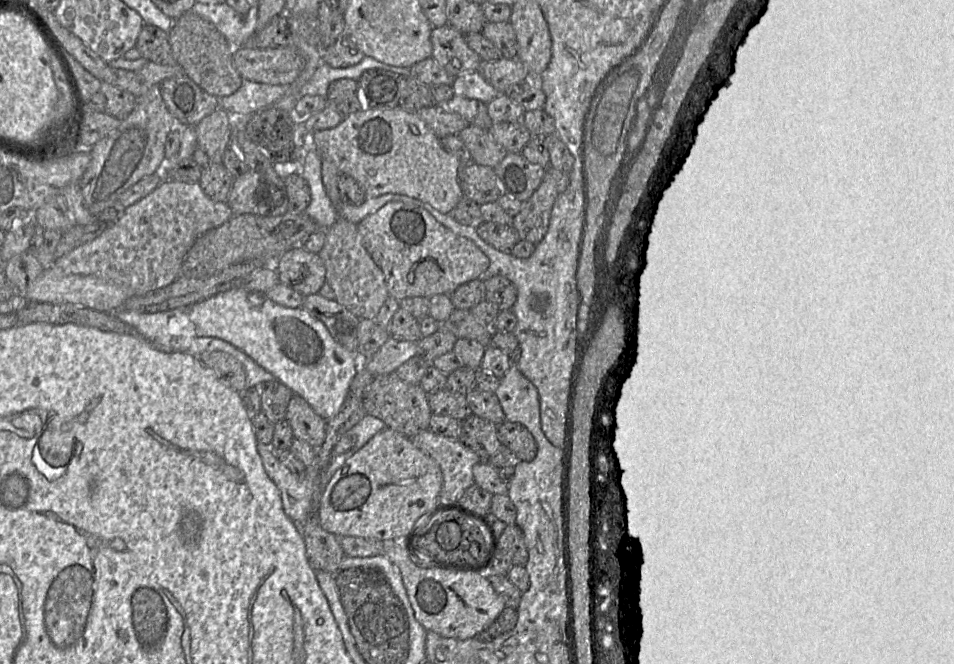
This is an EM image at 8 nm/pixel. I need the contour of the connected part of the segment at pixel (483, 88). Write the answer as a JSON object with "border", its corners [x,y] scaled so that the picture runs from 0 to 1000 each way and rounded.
{"border":[[[502,105],[476,116],[474,133],[479,145],[501,151],[508,157],[523,143],[523,139],[507,119]]]}

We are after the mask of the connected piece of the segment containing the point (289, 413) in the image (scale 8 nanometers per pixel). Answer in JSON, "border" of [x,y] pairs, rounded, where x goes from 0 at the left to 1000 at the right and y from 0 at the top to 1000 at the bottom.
{"border":[[[307,593],[299,625],[308,660],[318,663],[330,676],[340,666],[343,634],[336,630],[314,596]]]}

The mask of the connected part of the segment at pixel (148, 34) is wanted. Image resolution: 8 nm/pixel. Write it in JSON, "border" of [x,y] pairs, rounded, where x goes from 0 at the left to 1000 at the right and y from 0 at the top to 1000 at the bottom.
{"border":[[[152,36],[149,41],[142,74],[155,93],[184,99],[184,90],[181,86],[177,65],[176,48],[164,39]]]}

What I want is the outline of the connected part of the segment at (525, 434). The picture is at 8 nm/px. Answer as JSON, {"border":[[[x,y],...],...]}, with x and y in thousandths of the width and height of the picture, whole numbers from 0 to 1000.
{"border":[[[528,634],[521,642],[522,660],[542,694],[558,694],[563,682],[562,666],[551,643],[544,637]]]}

